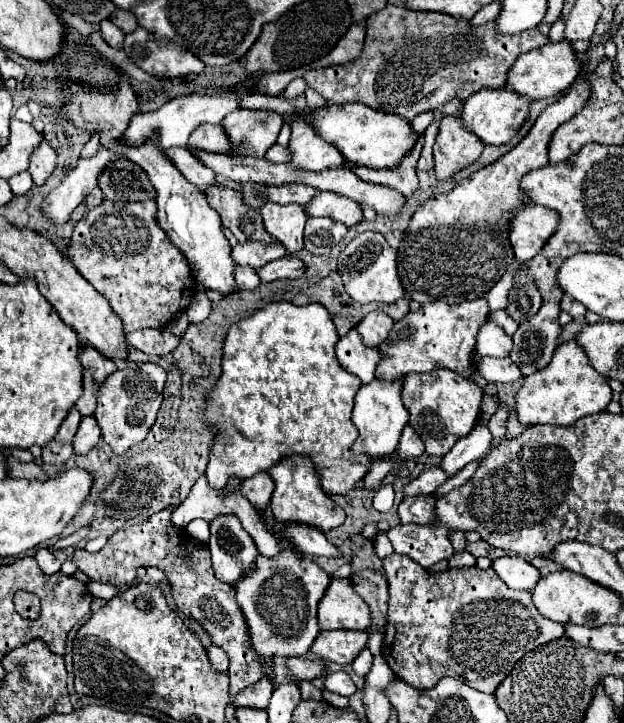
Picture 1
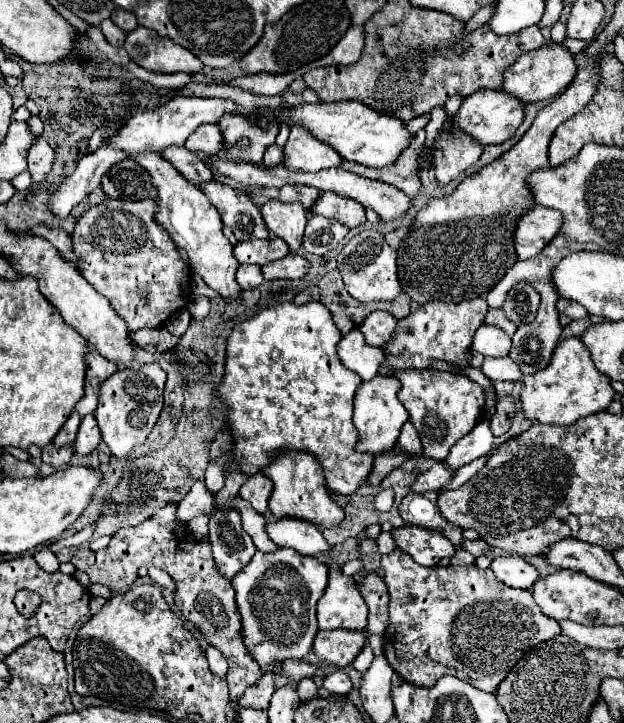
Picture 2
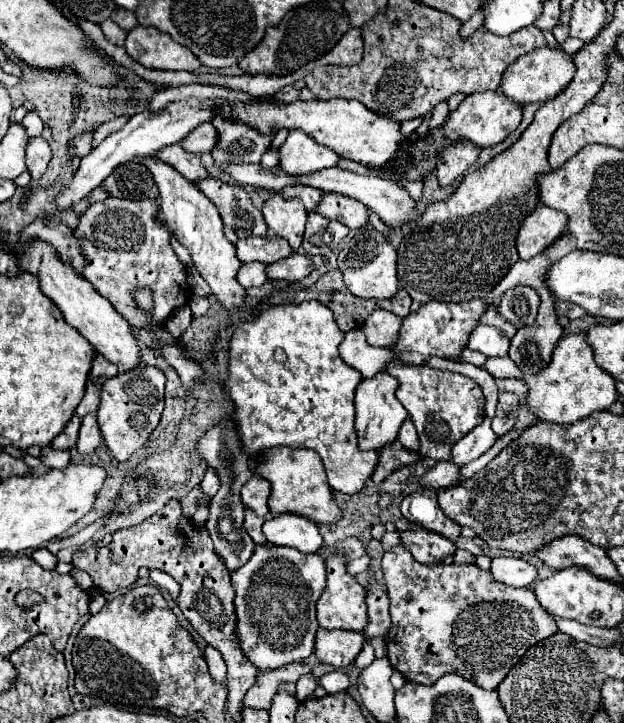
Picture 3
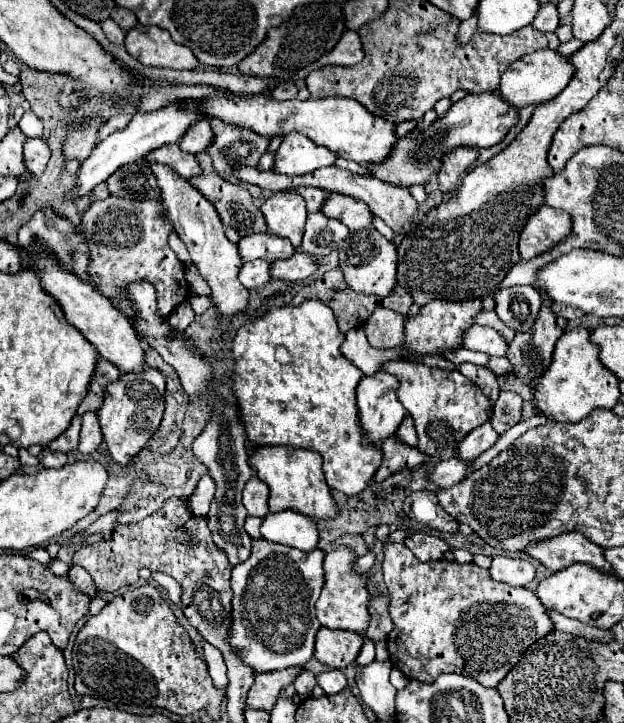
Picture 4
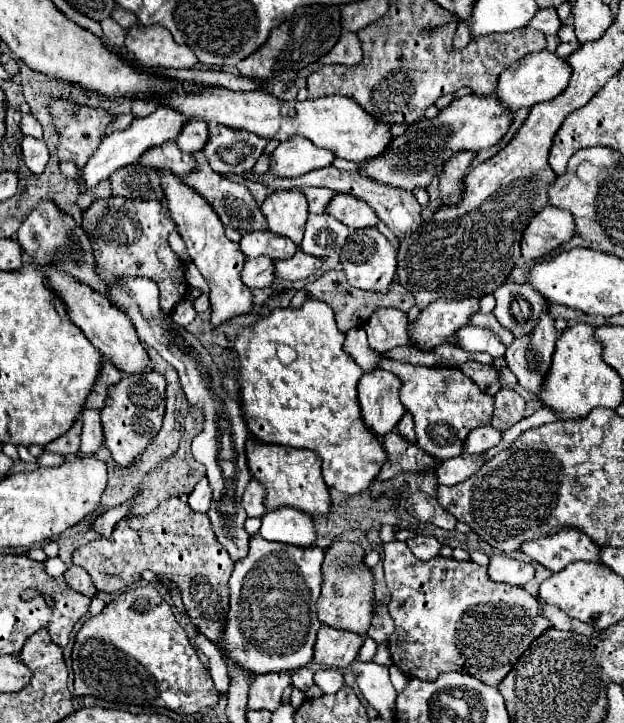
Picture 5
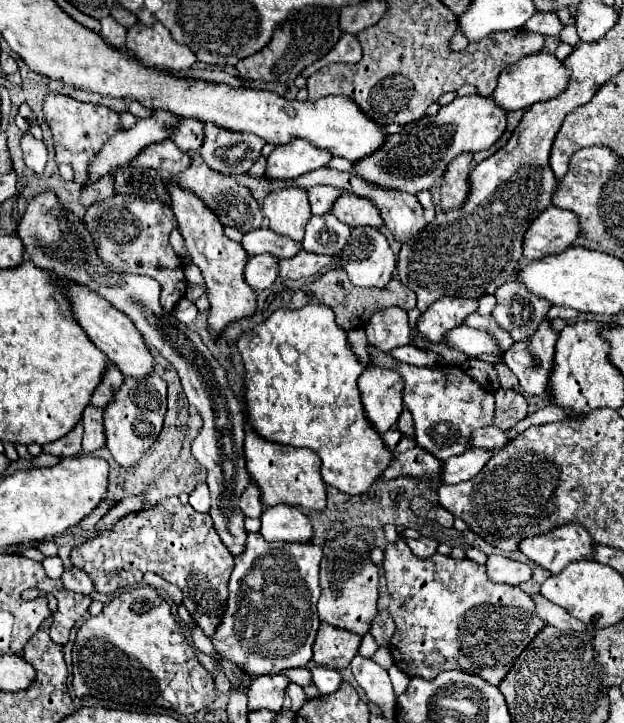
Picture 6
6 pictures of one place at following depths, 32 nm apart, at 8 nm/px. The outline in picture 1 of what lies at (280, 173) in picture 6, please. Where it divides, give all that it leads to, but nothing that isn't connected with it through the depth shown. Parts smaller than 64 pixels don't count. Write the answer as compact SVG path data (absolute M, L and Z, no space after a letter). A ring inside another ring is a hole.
M296 120L292 122L292 138L290 138L290 150L292 150L292 166L304 168L304 170L324 170L324 168L338 168L344 164L344 156L338 152L336 146L328 144L320 134L316 134L316 128L308 120Z

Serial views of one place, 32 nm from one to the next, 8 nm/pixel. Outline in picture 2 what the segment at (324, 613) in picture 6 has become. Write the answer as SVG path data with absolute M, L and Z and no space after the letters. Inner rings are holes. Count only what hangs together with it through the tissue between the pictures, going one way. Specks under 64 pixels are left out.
M332 566L328 588L318 602L318 626L322 630L364 630L366 624L368 606L364 604L354 578L344 576L338 566Z

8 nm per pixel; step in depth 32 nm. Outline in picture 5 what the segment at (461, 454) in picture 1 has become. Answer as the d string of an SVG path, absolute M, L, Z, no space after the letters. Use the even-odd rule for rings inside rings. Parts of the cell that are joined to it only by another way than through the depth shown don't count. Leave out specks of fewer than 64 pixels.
M484 426L484 428L474 428L472 436L468 436L468 440L464 440L464 452L462 454L482 454L488 448L496 446L500 442L502 434L492 428L492 426Z

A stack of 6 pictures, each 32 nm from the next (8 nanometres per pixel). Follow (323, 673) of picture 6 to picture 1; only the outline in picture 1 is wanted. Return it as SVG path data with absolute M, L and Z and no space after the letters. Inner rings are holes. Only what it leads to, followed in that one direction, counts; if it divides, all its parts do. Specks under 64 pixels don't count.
M332 672L324 678L324 688L328 692L334 692L334 694L340 694L340 696L352 696L356 692L356 686L352 682L352 678L346 674L346 672Z

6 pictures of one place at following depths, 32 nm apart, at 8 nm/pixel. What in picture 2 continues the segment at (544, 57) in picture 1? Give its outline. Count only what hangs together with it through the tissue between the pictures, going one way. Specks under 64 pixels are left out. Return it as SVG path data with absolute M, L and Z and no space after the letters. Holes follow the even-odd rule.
M546 44L544 48L532 50L524 56L520 56L520 60L516 60L506 72L504 72L504 86L502 90L510 92L512 96L520 98L520 100L528 100L528 102L538 102L538 100L550 100L556 98L558 94L562 94L570 82L576 76L576 62L572 52L564 46L564 44Z

